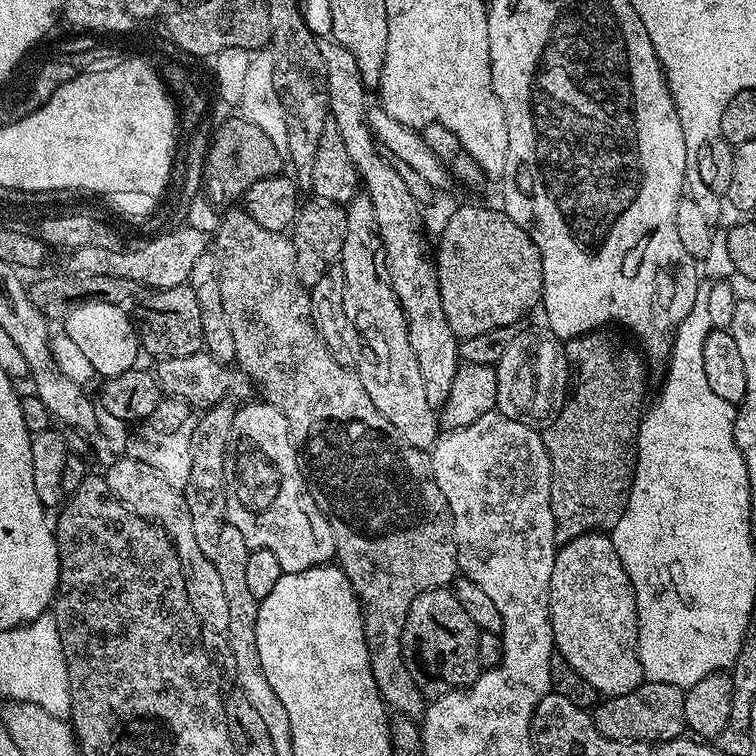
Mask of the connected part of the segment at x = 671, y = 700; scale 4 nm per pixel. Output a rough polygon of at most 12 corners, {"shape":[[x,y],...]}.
{"shape":[[653,680],[607,697],[594,719],[611,740],[686,732],[685,689]]}

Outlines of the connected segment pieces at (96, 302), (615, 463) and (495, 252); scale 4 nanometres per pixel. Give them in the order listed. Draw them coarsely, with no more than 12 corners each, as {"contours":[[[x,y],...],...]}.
{"contours":[[[85,299],[62,325],[97,377],[137,367],[140,337],[121,305]],[[588,332],[543,429],[565,537],[628,505],[644,404],[639,351]],[[460,208],[434,263],[460,339],[541,303],[538,246],[503,211]]]}

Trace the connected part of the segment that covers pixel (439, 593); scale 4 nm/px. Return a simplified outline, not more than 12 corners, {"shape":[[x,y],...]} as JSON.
{"shape":[[455,591],[414,598],[406,666],[467,686],[482,671],[480,633]]}

